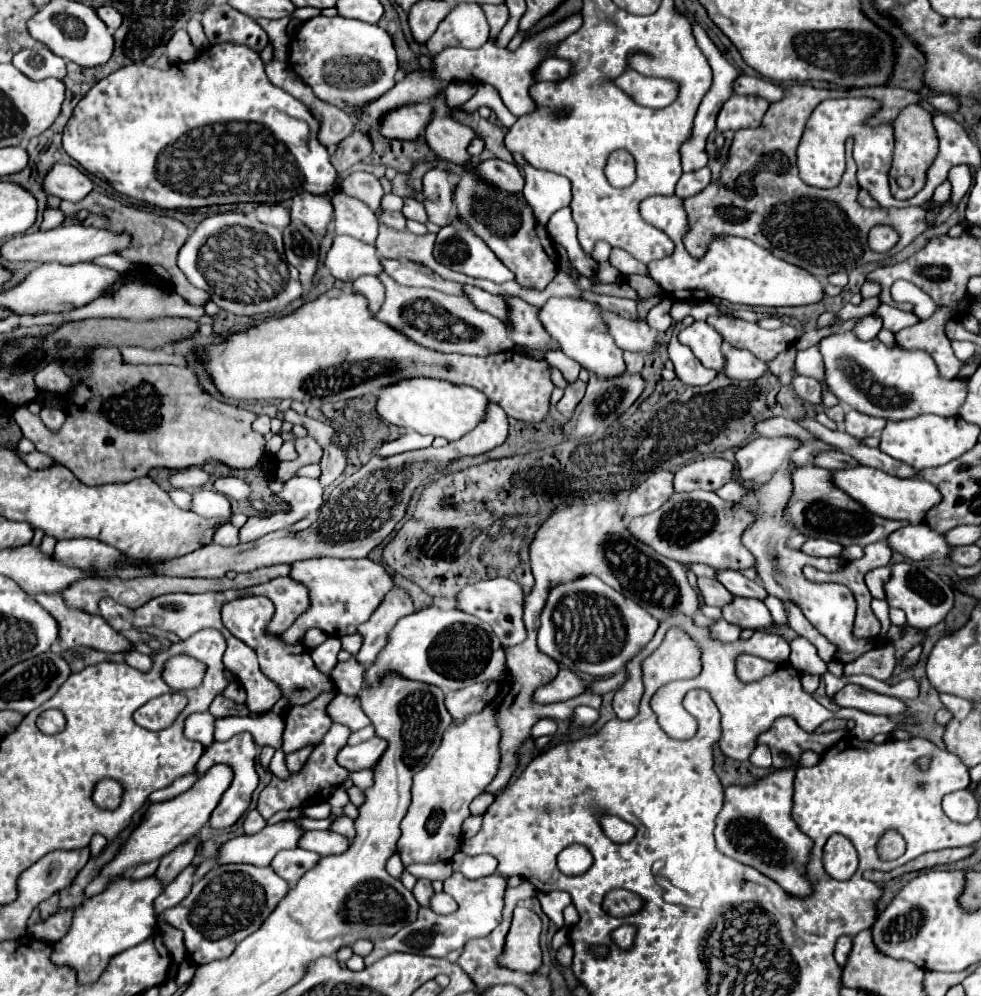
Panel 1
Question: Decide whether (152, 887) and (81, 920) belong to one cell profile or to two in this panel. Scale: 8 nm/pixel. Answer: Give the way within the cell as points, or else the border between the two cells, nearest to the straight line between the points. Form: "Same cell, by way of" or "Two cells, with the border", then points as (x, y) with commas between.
Same cell, by way of (121, 904)

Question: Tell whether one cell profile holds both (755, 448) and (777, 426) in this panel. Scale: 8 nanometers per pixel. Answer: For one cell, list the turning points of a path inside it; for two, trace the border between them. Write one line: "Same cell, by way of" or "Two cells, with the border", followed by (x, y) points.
Two cells, with the border (755, 435), (773, 438), (789, 436), (789, 438), (796, 438), (799, 442), (803, 443)

